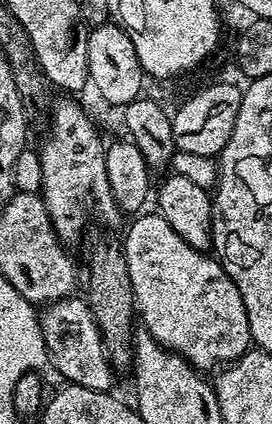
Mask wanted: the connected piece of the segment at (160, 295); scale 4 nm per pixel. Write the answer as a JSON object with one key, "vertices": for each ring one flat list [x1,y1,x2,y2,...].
{"vertices":[[141,212,133,220,137,221,129,227,128,234,122,237,124,258,130,275,132,294,136,297,139,320,159,345,165,345,167,349,180,353,195,369,219,370,238,360,253,344,246,303,242,303,238,287,215,256,209,255,203,249,190,247,190,243,186,243,186,239,182,239,182,235,178,235,178,231,174,231,174,227,170,227,170,223,166,223,166,219,159,212,148,212]]}

